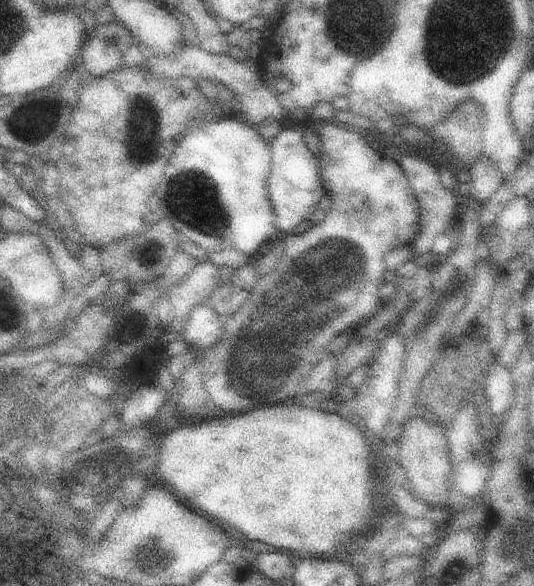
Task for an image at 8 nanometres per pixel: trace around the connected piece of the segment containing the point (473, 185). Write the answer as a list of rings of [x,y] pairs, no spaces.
[[[484,151],[474,159],[468,173],[470,173],[472,181],[468,183],[466,189],[478,203],[484,203],[486,199],[490,199],[504,183],[500,169],[496,167],[496,163],[490,157],[484,155]]]

